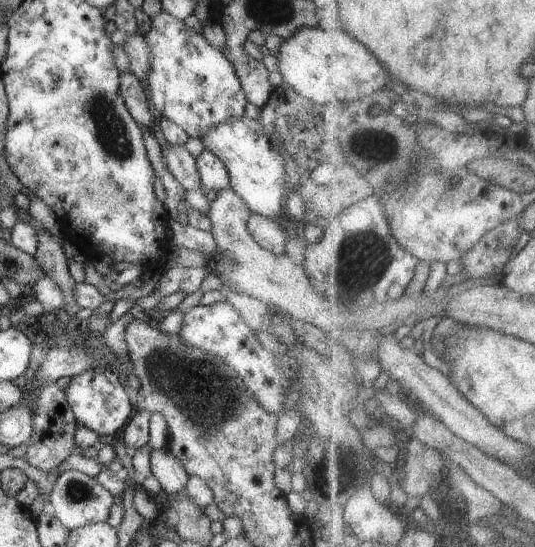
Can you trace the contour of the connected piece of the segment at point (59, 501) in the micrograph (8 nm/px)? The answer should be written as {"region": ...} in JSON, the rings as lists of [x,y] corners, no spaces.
{"region":[[[79,470],[62,473],[52,489],[49,502],[52,513],[70,530],[87,525],[91,522],[107,522],[114,495],[105,489],[96,477],[87,476]]]}

